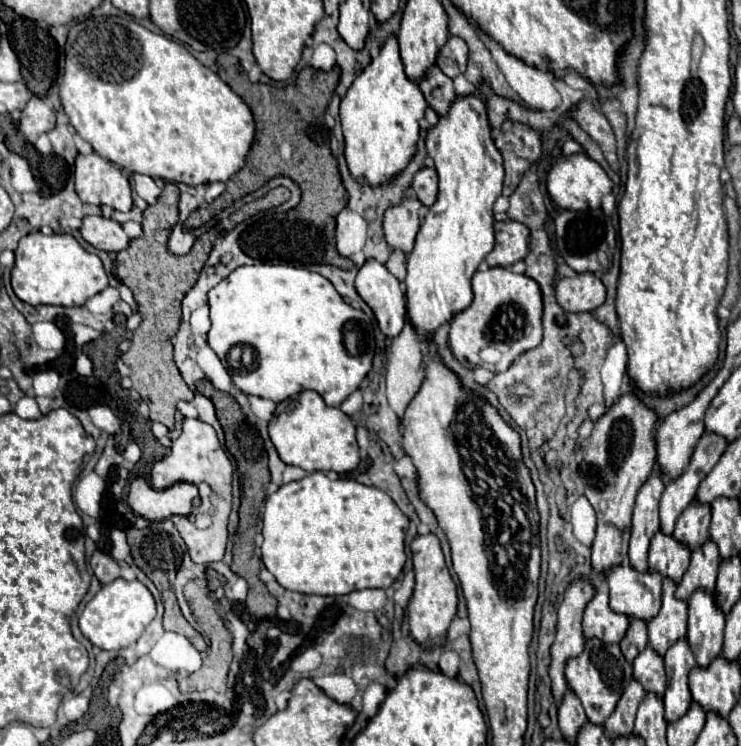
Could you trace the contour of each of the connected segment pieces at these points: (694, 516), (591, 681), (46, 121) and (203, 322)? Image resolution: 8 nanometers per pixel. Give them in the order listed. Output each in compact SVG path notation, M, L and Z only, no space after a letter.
M694 499L692 505L688 505L688 509L684 509L684 513L678 517L674 537L686 543L690 549L702 545L708 539L710 513L712 509L708 503L700 503L698 499Z
M596 637L586 639L584 651L566 661L568 687L582 701L588 721L592 721L596 725L602 725L606 721L606 717L614 711L614 707L622 695L622 687L626 687L626 683L630 679L630 673L632 673L632 665L626 661L620 647L618 645L604 645Z
M32 97L28 105L22 109L20 133L26 137L26 141L34 143L38 135L48 133L54 125L56 125L56 115L40 97Z
M206 293L206 305L194 309L190 313L190 319L188 319L188 327L190 327L190 335L196 337L196 339L202 339L204 345L207 343L207 333L211 327L210 322L210 310L208 306L208 298Z

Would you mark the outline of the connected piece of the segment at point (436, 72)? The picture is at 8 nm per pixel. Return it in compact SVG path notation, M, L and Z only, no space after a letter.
M432 67L418 85L424 93L426 103L436 111L438 117L444 117L444 113L448 113L452 101L456 99L452 79L446 77L438 67Z

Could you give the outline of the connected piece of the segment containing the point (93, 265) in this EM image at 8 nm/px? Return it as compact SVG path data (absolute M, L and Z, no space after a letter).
M36 231L22 237L14 253L16 265L12 269L12 289L24 303L76 307L84 305L108 285L102 261L88 253L72 235L44 235Z

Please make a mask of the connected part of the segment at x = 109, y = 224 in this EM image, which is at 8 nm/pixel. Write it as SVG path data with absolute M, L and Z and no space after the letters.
M84 217L80 233L84 241L102 251L122 251L130 243L122 225L106 217Z

